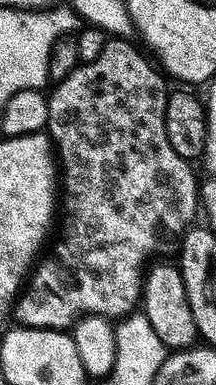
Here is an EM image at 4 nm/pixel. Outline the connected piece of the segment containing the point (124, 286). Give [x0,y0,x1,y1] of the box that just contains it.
[16,40,200,332]

